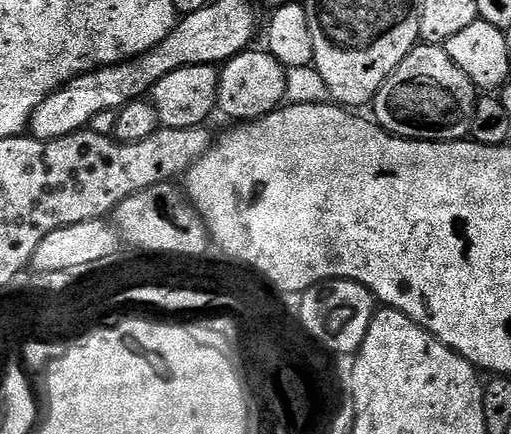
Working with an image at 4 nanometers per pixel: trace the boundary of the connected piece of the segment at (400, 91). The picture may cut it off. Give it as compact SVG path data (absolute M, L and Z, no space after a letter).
M420 43L389 75L373 102L373 120L387 133L410 141L462 141L471 132L475 84L449 59L442 45Z

